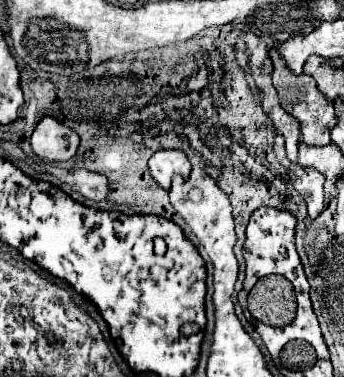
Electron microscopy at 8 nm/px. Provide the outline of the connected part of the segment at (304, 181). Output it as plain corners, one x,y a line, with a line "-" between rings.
276,135
276,143
274,143
274,153
278,157
278,161
288,167
288,177
290,177
290,183
294,185
294,189
302,195
302,199
306,201
308,205
308,215
310,219
316,219
322,209
324,209
324,175
320,175
316,169
308,169
308,167
302,167
298,163
292,163
288,161
286,157
286,151
284,151
284,141
282,141
282,135

